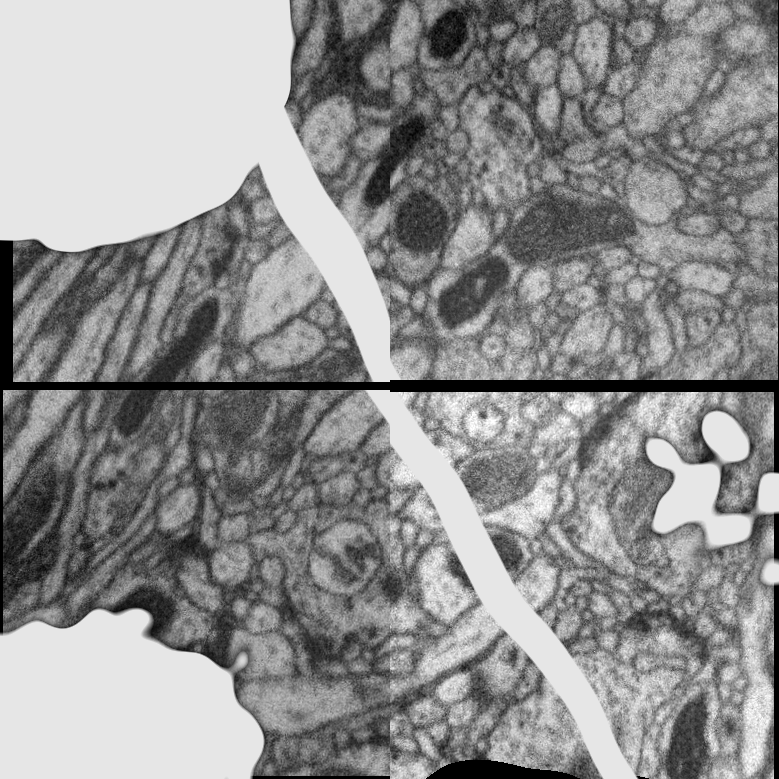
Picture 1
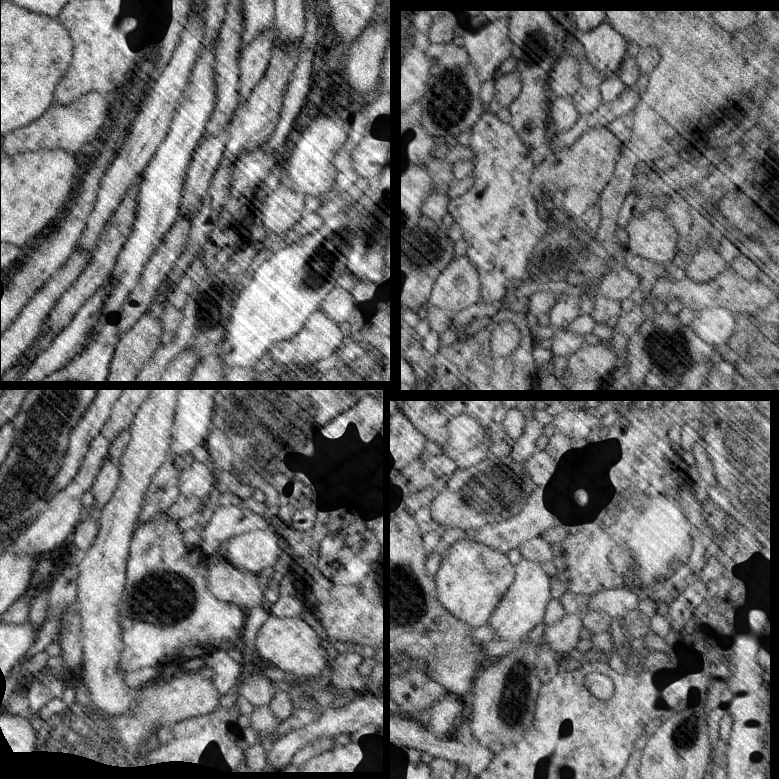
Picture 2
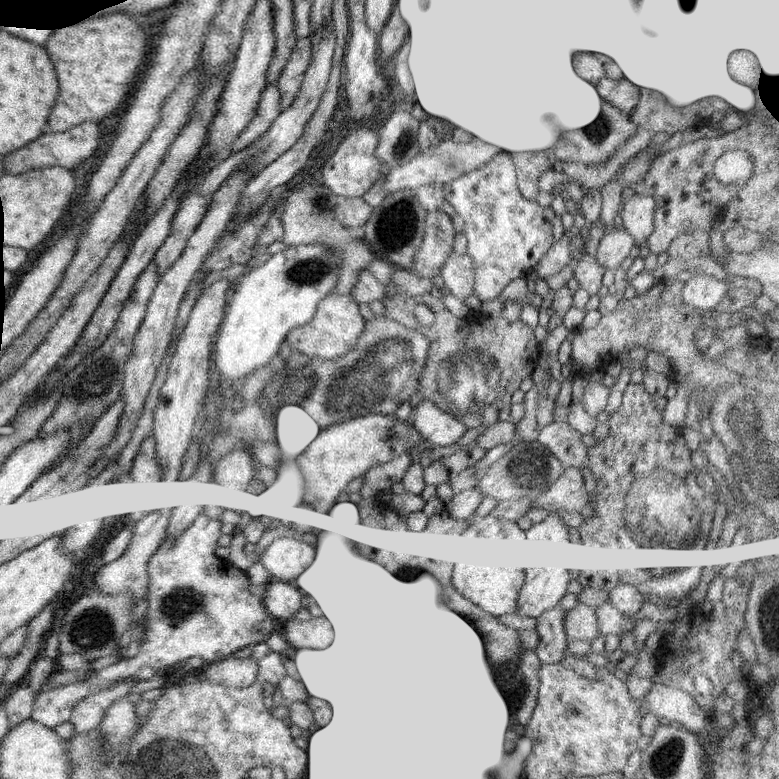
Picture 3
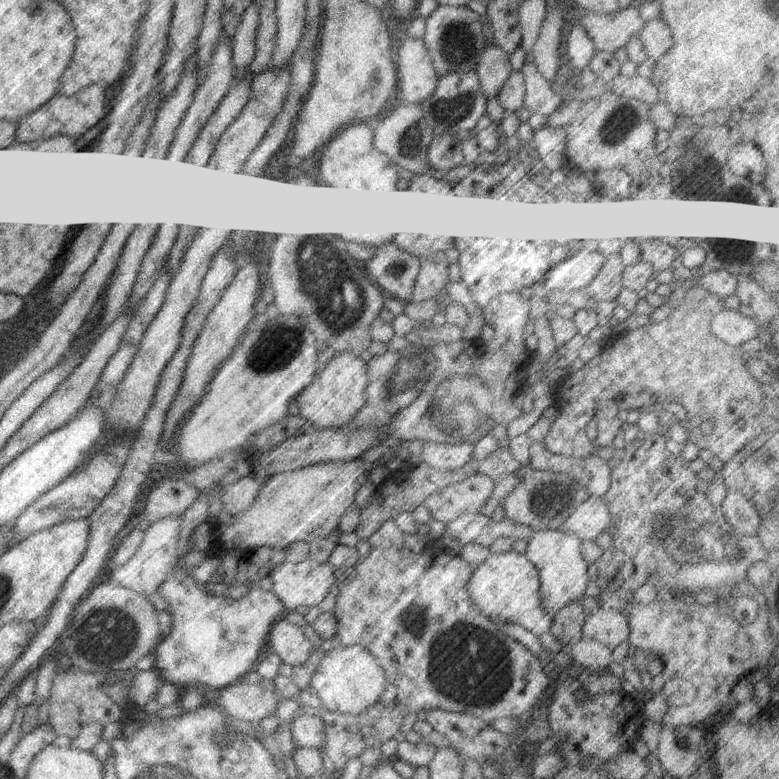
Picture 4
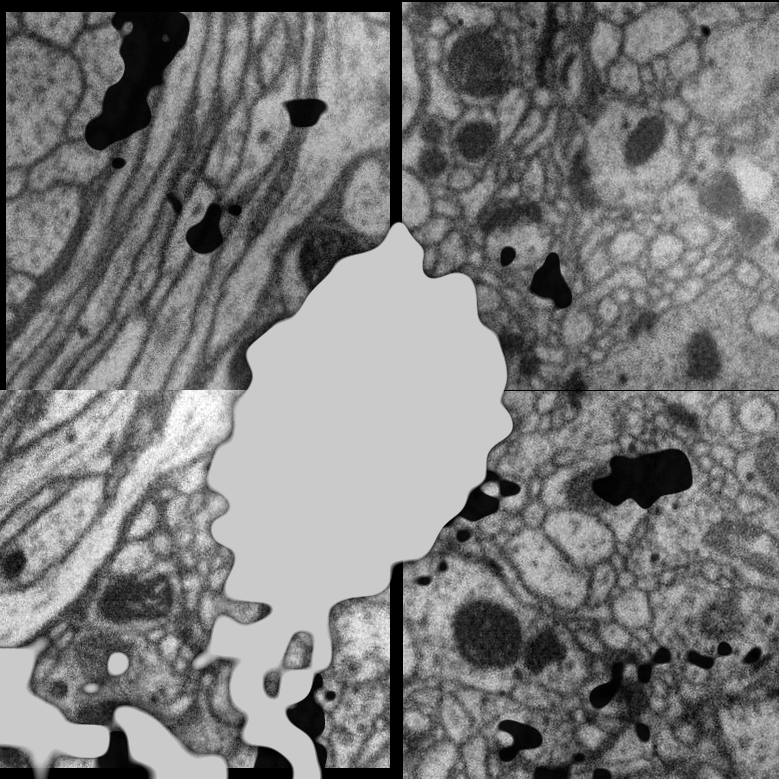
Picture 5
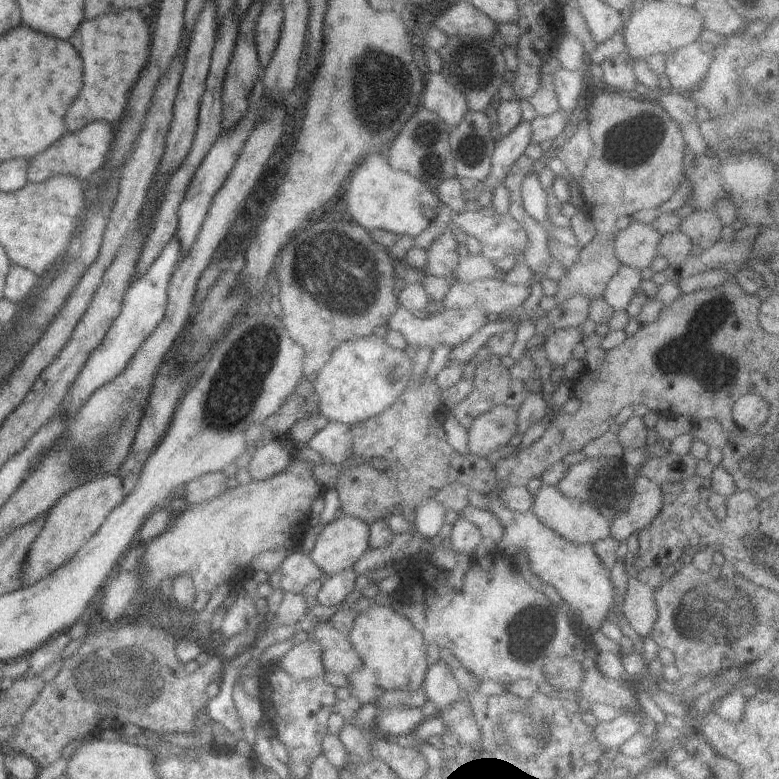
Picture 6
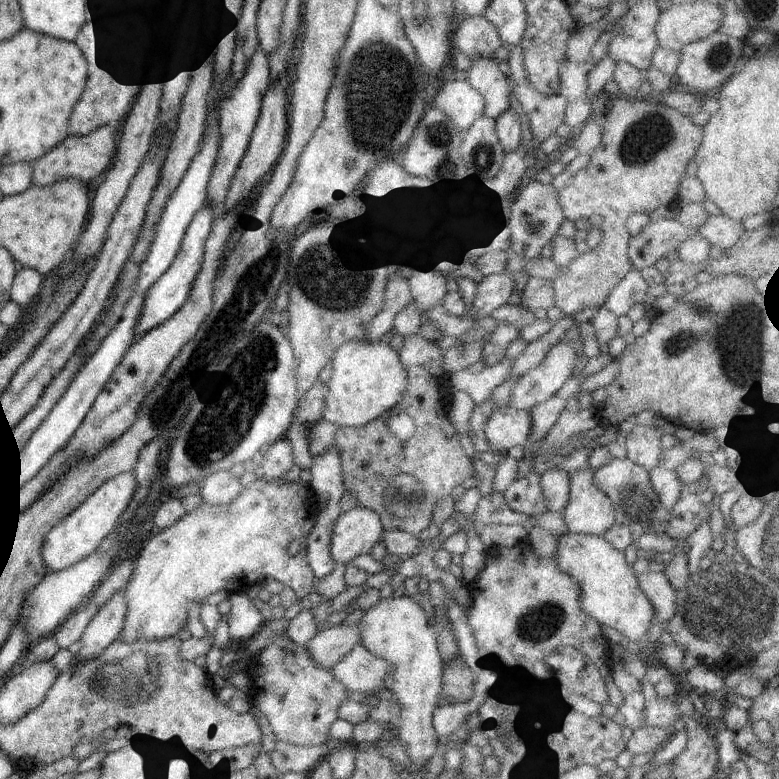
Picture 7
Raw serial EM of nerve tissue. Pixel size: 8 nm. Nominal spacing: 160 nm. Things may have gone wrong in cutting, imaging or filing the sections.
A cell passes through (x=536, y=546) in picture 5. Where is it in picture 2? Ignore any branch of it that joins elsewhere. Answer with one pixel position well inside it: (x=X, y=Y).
(x=471, y=579)

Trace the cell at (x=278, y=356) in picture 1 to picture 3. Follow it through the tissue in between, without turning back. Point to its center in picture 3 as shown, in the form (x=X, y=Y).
(x=338, y=323)

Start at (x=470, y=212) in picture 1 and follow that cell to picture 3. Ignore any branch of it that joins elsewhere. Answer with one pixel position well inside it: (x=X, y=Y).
(x=459, y=273)

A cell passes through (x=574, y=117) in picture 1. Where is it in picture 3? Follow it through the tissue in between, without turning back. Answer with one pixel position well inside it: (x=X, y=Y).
(x=597, y=132)

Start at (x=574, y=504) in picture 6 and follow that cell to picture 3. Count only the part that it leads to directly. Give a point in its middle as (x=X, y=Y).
(x=547, y=577)

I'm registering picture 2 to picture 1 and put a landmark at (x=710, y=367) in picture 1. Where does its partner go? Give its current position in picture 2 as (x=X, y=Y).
(x=674, y=412)

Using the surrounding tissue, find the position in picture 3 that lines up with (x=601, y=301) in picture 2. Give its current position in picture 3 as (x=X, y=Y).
(x=588, y=278)

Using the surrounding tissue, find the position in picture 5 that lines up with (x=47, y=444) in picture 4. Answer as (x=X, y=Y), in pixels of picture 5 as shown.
(x=48, y=415)

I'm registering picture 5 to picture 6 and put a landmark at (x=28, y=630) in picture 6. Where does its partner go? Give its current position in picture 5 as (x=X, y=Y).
(x=28, y=618)

